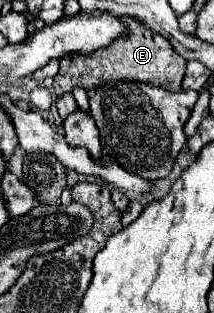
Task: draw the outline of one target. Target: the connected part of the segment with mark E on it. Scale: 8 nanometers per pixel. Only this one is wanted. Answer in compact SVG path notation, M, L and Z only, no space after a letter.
M123 16L121 24L127 26L125 36L115 38L109 46L99 48L91 54L67 54L61 58L61 70L53 78L53 88L57 96L63 92L71 92L73 86L95 88L107 80L143 80L149 84L159 84L163 88L171 88L175 92L181 90L181 80L185 76L187 60L183 60L165 36L149 30L141 20Z

